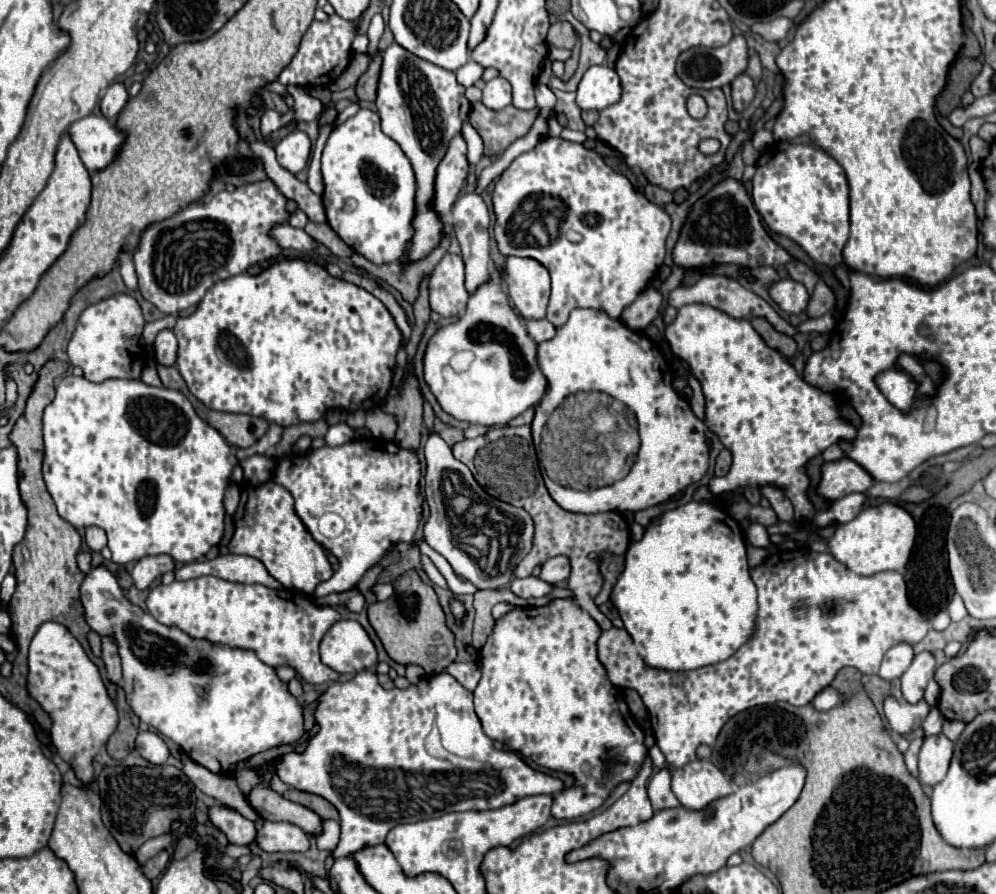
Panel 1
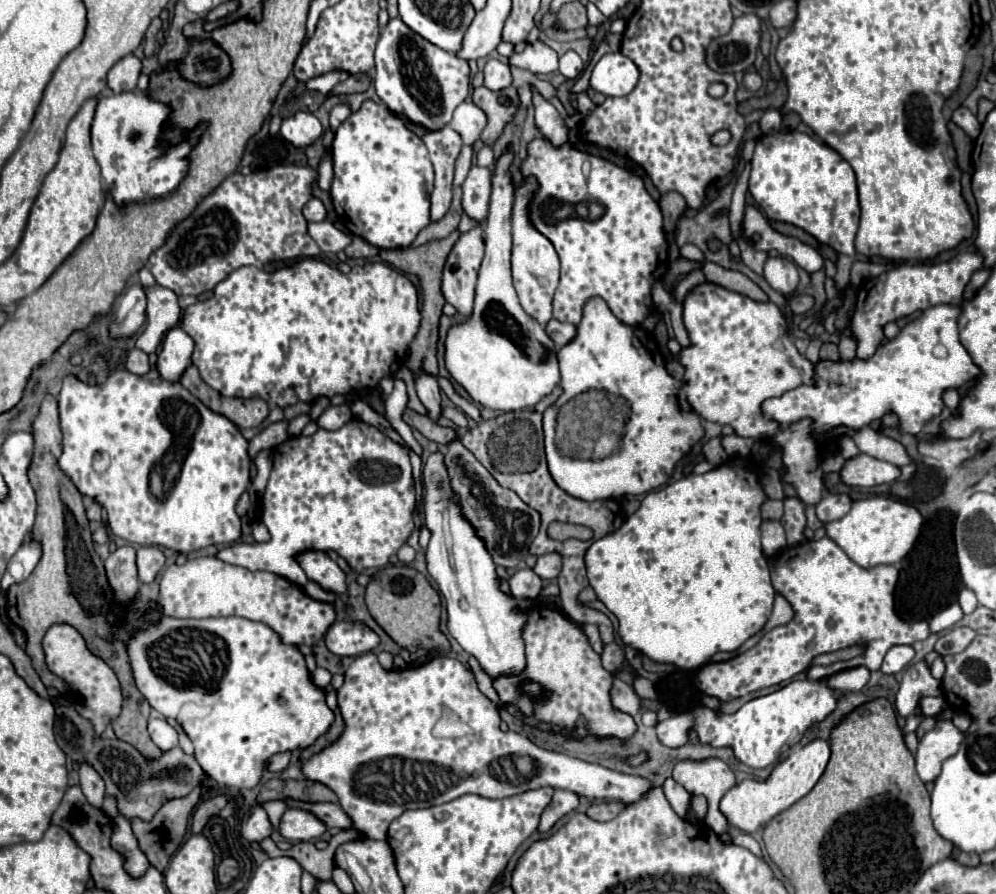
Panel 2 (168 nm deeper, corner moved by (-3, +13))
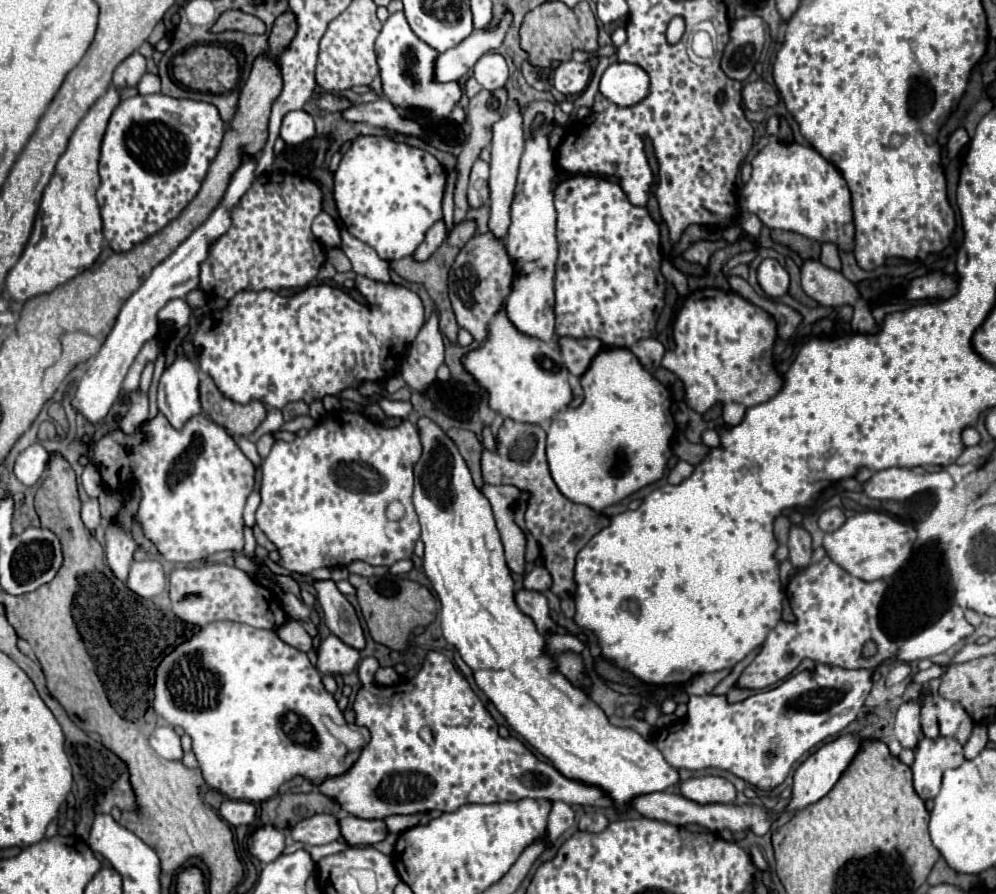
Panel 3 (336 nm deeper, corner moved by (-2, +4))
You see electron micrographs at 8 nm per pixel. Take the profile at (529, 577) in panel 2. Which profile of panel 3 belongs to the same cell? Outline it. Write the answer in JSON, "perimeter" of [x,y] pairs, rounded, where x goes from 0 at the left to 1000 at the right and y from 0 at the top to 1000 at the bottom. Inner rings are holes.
{"perimeter":[[[524,658],[518,662],[518,676],[528,689],[532,689],[536,694],[536,698],[544,711],[552,711],[558,707],[558,698],[552,694],[550,673],[542,662]]]}

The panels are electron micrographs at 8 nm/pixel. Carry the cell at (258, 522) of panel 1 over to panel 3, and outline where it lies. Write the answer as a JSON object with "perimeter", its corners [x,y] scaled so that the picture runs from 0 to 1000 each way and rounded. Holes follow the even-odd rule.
{"perimeter":[[[333,649],[317,651],[315,653],[319,662],[319,673],[325,682],[325,696],[331,702],[335,711],[339,711],[345,720],[363,727],[367,723],[363,700],[359,696],[359,689],[353,680],[353,676],[343,667]]]}

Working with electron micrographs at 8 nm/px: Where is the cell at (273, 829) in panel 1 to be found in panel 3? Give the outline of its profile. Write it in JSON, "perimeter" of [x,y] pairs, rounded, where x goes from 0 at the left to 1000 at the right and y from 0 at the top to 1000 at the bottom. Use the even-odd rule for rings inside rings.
{"perimeter":[[[317,911],[313,915],[307,915],[299,919],[293,928],[291,935],[297,942],[317,946],[317,944],[331,944],[335,940],[341,940],[341,917],[331,911]]]}

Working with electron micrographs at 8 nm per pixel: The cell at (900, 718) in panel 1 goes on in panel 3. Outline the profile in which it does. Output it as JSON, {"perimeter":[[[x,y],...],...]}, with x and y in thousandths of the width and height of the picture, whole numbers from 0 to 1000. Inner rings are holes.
{"perimeter":[[[944,783],[942,792],[944,792],[944,799],[942,799],[944,821],[958,823],[970,796],[966,794],[966,790],[962,790],[962,785],[954,785],[954,783]]]}

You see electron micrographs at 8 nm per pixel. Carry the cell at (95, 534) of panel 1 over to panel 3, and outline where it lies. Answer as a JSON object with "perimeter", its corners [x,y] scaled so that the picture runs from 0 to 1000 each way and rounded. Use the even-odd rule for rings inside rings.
{"perimeter":[[[90,557],[88,562],[82,564],[82,584],[90,595],[96,593],[96,588],[100,586],[100,570],[96,557]]]}

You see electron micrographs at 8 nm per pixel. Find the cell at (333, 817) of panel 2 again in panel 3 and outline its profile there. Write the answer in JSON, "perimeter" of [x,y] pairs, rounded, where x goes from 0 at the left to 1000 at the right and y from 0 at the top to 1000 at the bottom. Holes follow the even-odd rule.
{"perimeter":[[[345,913],[341,922],[343,922],[343,935],[355,946],[380,944],[390,933],[386,917],[365,917],[357,913]]]}

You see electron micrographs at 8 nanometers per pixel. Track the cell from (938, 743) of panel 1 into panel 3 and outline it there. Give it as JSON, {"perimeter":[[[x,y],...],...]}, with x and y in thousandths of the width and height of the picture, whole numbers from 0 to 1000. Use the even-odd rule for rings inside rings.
{"perimeter":[[[942,823],[938,828],[928,826],[920,837],[920,848],[916,855],[920,888],[926,895],[936,895],[944,884],[948,861],[962,859],[966,852],[966,832],[958,823]]]}

